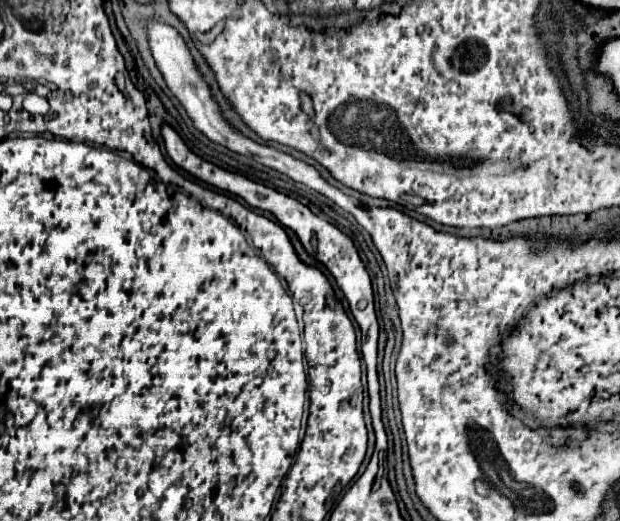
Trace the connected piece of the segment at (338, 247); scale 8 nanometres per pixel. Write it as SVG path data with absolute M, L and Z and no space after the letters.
M163 125L163 139L165 139L165 149L167 149L167 155L171 157L171 161L181 167L183 171L187 171L189 175L193 175L195 179L207 183L207 185L213 185L221 191L229 191L241 199L245 199L251 207L259 207L261 211L271 211L277 221L283 225L283 227L289 227L303 245L309 245L309 247L315 247L315 257L319 263L323 263L329 273L335 277L339 289L343 291L343 295L347 297L349 301L349 309L355 317L355 321L359 323L361 327L361 353L363 353L363 361L367 365L367 391L369 391L369 413L371 413L371 423L373 423L373 431L375 431L375 437L377 437L377 445L375 447L387 447L387 435L385 435L385 429L383 429L383 423L381 423L381 399L379 399L379 377L377 377L377 335L379 335L379 325L377 325L377 315L375 315L375 299L373 299L373 289L371 289L371 279L369 279L369 273L365 271L361 259L359 259L359 253L353 245L353 241L343 235L335 225L327 223L325 219L319 219L317 215L313 215L305 205L301 205L299 201L283 195L283 193L277 193L275 189L267 187L267 185L261 185L261 183L255 183L251 179L247 179L245 175L241 173L231 173L231 171L225 171L213 163L207 163L203 161L201 157L197 157L195 153L191 153L187 149L187 145L183 143L183 139L169 127L169 125Z

